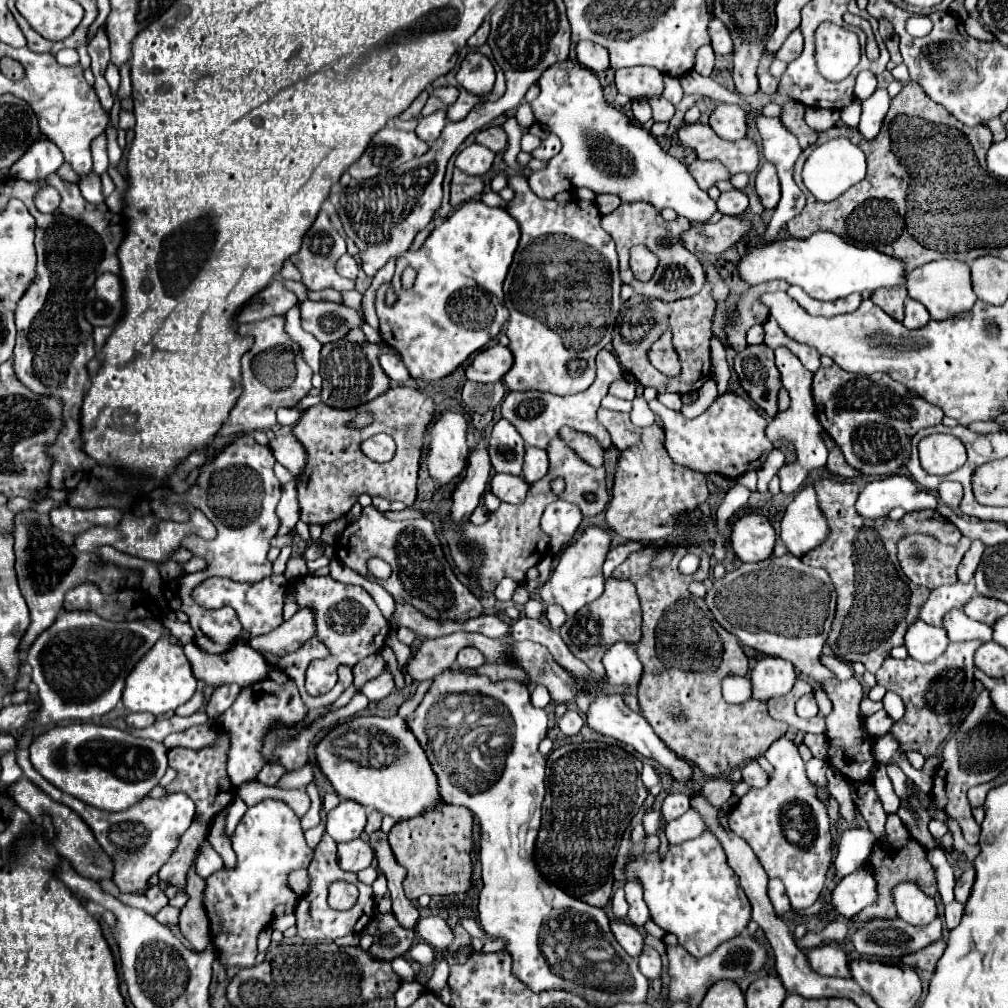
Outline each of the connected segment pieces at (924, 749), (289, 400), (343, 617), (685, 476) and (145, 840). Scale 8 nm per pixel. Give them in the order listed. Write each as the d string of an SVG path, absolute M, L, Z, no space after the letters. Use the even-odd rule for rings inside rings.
M979 641L949 643L949 651L933 663L919 663L915 659L893 659L887 657L883 667L877 671L877 683L887 691L897 693L905 703L905 717L893 723L891 733L901 741L903 751L915 749L925 757L933 755L937 747L951 735L959 725L961 713L971 709L973 703L973 655Z
M269 317L265 321L257 321L257 323L247 323L247 325L239 325L237 331L239 335L253 335L255 343L253 347L243 355L243 367L241 367L241 387L243 387L243 395L237 399L235 407L231 409L231 415L227 417L227 423L223 423L223 427L219 429L219 435L215 435L215 439L219 437L227 437L231 433L237 433L237 431L245 431L245 433L251 433L255 429L271 429L275 425L275 411L279 407L295 407L309 391L311 391L311 377L313 377L313 371L307 367L307 363L301 359L301 349L299 345L295 345L285 329L283 329L283 323L285 319L283 317Z
M305 575L305 577L299 577L295 583L291 583L289 589L295 591L295 601L299 609L307 607L315 611L315 627L317 627L315 637L321 643L325 643L331 651L327 659L315 661L307 669L307 691L311 695L323 695L335 687L339 665L353 667L363 657L383 649L383 637L387 637L389 633L389 621L385 619L385 625L383 625L383 615L379 607L363 587L345 585L331 577Z
M599 409L597 419L607 427L607 431L611 433L613 445L621 451L619 453L619 463L617 463L617 471L615 471L615 483L613 483L613 495L609 501L609 507L605 509L605 521L607 527L611 531L615 531L617 535L621 535L627 541L659 541L659 539L667 539L675 533L677 523L675 523L675 515L691 515L699 503L703 503L709 497L709 489L707 489L707 477L699 471L675 465L671 461L671 457L667 455L665 447L663 447L663 429L653 423L651 427L635 427L629 419L627 413L619 413L619 411L609 411L609 409Z
M27 749L17 751L17 763L21 765L23 775L27 779L31 779L35 785L39 785L47 795L51 795L57 801L71 807L91 827L97 843L103 847L103 851L113 861L113 883L123 893L137 893L145 887L147 879L153 873L157 873L161 869L161 865L169 859L169 855L175 851L181 835L187 831L187 827L191 825L193 815L195 815L195 803L185 793L171 793L171 795L163 795L161 799L145 797L135 807L129 807L127 811L119 811L119 813L99 811L71 795L63 795L57 787L53 787L47 779L43 779L35 771L35 767L31 767Z

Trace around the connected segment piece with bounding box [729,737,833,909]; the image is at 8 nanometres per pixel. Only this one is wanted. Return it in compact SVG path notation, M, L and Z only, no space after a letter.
M781 737L777 739L765 753L767 761L773 763L773 773L769 775L769 783L763 789L751 787L741 799L739 805L735 805L729 813L729 829L743 837L753 853L757 855L759 863L763 865L765 873L769 877L777 877L783 881L787 897L791 901L793 909L805 909L813 905L825 885L829 865L831 865L831 831L829 831L829 815L825 805L817 799L815 787L805 775L805 763L797 753L797 747L791 739Z

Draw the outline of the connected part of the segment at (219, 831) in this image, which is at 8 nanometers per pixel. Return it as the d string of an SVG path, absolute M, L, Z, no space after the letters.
M227 811L219 813L213 819L211 829L209 829L209 835L207 835L207 841L223 857L225 867L235 867L237 865L237 857L235 857L235 853L231 849L231 839L225 835L225 817L227 817Z

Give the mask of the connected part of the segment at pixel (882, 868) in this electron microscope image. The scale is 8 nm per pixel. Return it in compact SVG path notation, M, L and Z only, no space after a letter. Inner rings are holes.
M889 815L887 817L887 837L881 839L875 845L875 849L873 849L873 853L869 857L869 863L871 863L871 867L875 871L879 899L877 899L877 903L865 907L859 915L855 915L853 921L867 921L867 919L875 919L875 917L879 917L879 919L893 919L893 917L897 917L895 915L895 905L893 905L893 899L891 899L891 887L895 887L895 883L901 883L903 879L919 883L925 893L937 893L935 873L933 873L931 863L927 861L925 849L917 841L913 841L913 837L909 835L907 827L903 825L903 821L897 815Z

